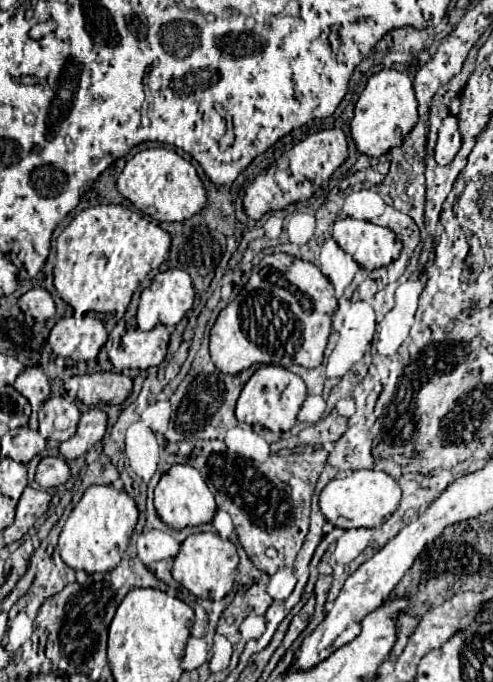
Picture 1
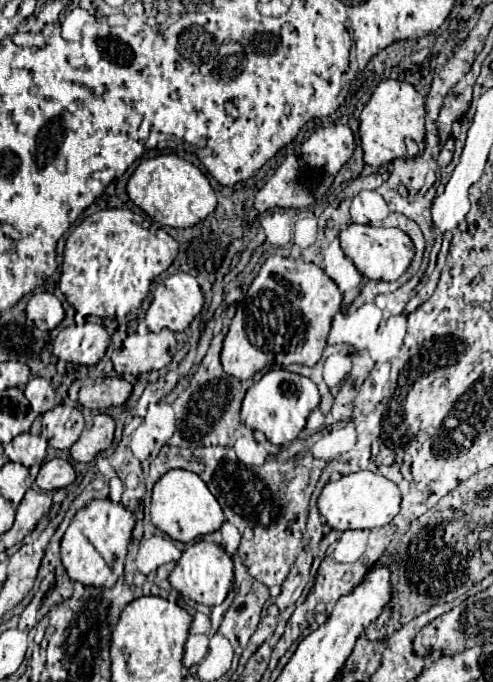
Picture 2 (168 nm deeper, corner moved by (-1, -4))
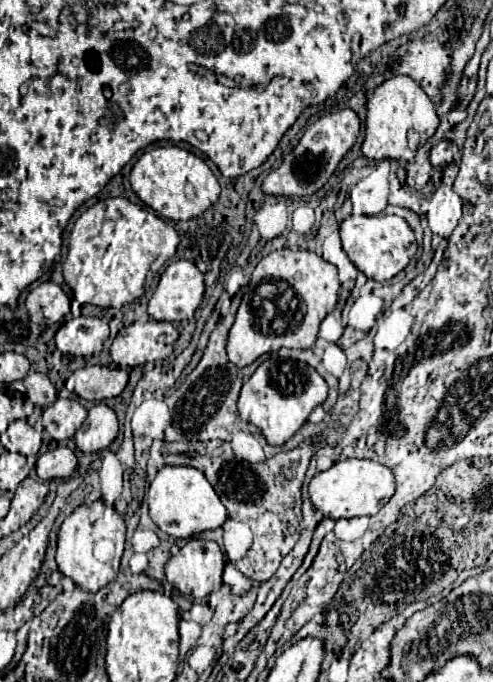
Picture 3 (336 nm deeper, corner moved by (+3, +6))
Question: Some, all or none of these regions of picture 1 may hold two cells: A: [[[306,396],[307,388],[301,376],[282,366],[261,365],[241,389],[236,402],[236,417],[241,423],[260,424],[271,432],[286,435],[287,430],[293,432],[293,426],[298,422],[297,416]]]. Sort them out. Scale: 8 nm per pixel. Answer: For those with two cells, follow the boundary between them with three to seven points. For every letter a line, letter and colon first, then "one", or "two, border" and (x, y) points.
A: one

